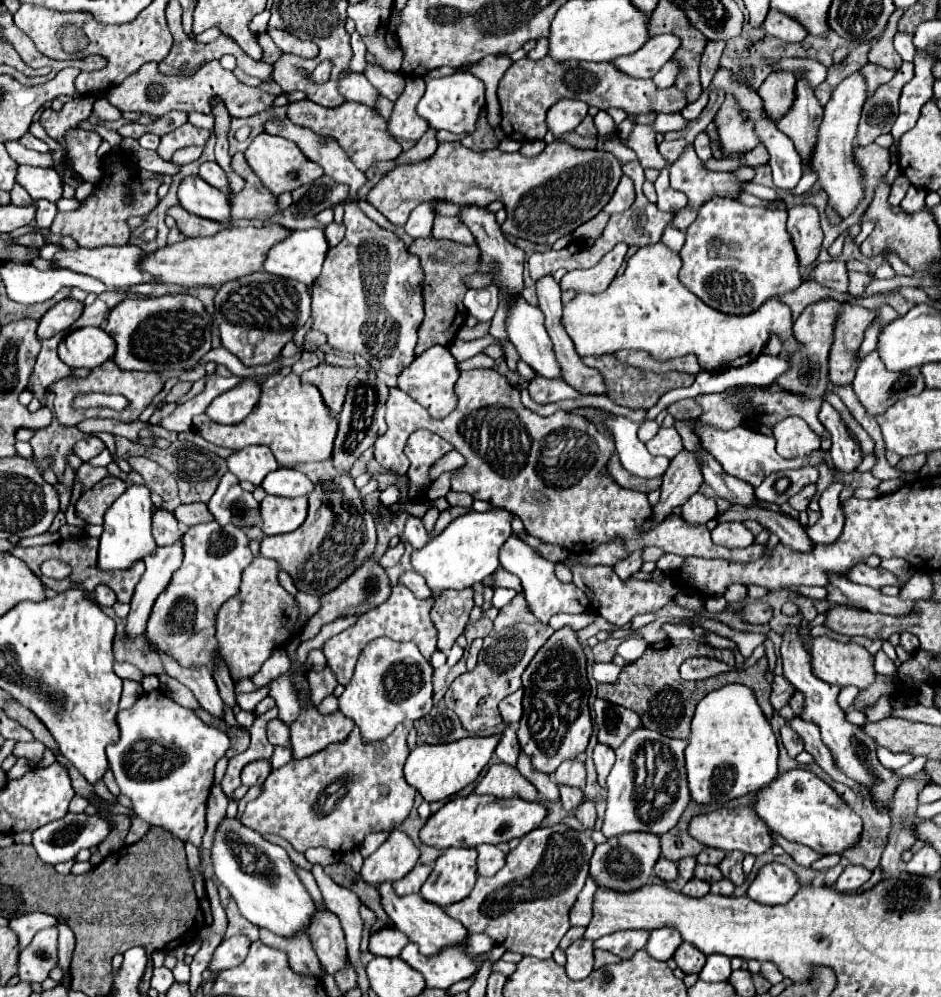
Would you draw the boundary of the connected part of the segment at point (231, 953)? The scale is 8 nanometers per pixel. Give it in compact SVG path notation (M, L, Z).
M236 935L230 939L224 939L218 949L214 951L214 957L210 961L210 971L220 971L220 969L228 969L228 967L236 967L240 965L250 949L252 941L246 935Z

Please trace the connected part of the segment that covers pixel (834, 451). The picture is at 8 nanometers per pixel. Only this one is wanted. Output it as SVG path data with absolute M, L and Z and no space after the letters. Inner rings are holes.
M822 403L820 409L820 423L826 427L826 431L832 437L832 447L830 447L830 457L834 463L834 469L840 473L854 473L858 465L864 459L864 453L860 449L860 443L848 429L848 425L842 421L840 413L828 403Z

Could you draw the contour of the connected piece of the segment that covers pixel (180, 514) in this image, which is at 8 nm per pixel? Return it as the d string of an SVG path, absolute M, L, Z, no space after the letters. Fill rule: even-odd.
M192 503L192 505L180 505L180 507L176 507L174 517L178 519L178 523L182 523L182 525L186 525L186 527L214 521L212 513L208 513L208 507L206 507L206 505L200 505L200 503Z

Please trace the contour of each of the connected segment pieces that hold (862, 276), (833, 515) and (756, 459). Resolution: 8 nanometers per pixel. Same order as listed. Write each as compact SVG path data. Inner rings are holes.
M848 271L848 277L850 277L850 295L854 297L860 297L864 293L864 289L870 285L872 277L868 273L860 273L860 271Z
M834 483L822 493L822 497L820 497L822 515L816 521L816 525L806 529L808 537L814 543L828 545L832 541L838 541L842 527L844 527L844 515L840 513L840 501L838 501L840 491L842 491L842 483Z
M700 425L698 427L698 435L700 435L704 447L724 467L726 473L730 473L730 475L754 485L754 487L758 487L764 481L764 477L768 477L768 473L776 473L776 471L784 471L784 469L800 469L804 465L818 467L818 465L824 463L824 455L826 455L826 451L816 449L810 455L804 455L804 457L784 459L784 457L780 457L776 453L776 439L774 437L764 435L760 431L752 431L752 429L742 427L742 425L736 427L736 429L730 429L730 431L722 431L722 429Z

